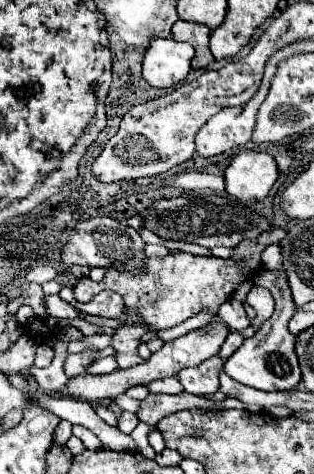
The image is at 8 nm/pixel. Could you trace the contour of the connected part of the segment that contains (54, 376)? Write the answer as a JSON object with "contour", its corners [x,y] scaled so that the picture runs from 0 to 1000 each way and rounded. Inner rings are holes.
{"contour":[[[182,717],[169,738],[175,738],[175,755],[150,776],[99,772],[99,781],[86,781],[86,789],[99,789],[137,823],[201,827],[213,806],[220,806],[220,793],[201,789],[201,768],[207,768],[207,755],[213,755],[213,722]]]}

